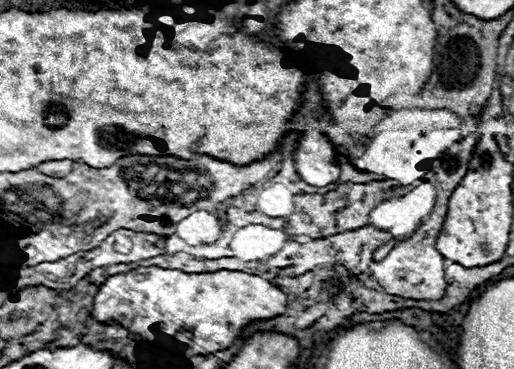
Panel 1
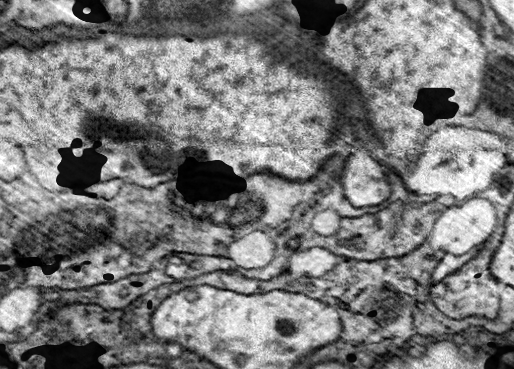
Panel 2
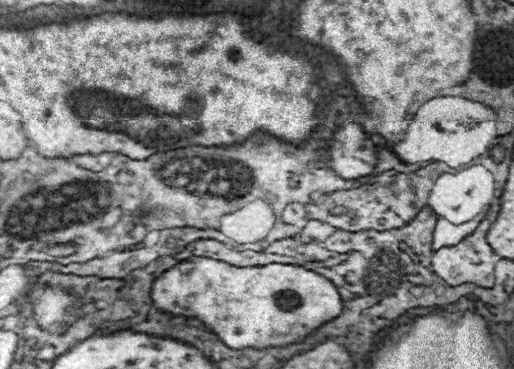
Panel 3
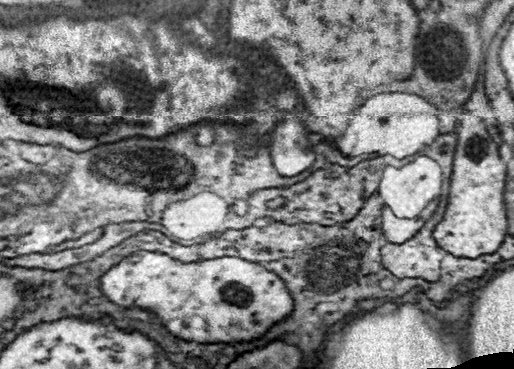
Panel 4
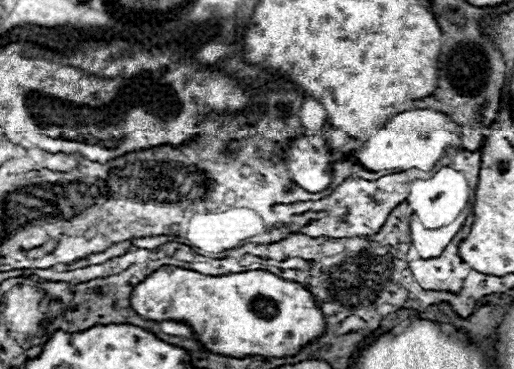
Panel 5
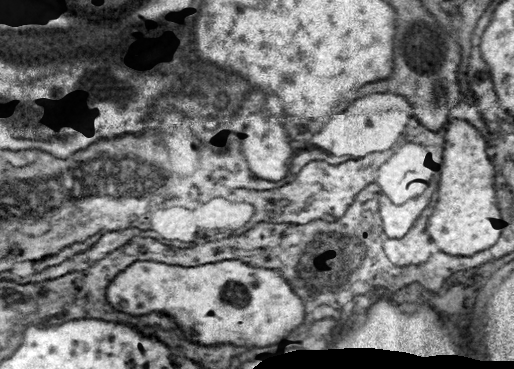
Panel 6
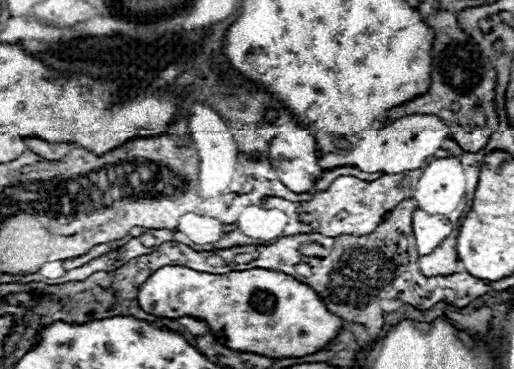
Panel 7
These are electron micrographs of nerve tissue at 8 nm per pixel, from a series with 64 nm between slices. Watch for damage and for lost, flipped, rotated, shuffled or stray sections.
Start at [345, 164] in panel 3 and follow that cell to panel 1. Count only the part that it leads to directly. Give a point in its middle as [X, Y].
[316, 161]

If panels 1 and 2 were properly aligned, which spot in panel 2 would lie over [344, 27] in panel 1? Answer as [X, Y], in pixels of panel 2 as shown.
[397, 49]

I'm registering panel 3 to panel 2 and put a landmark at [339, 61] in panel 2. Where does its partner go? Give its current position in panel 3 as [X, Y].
[333, 33]

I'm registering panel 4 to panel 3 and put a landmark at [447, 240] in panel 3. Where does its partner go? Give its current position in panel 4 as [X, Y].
[395, 235]

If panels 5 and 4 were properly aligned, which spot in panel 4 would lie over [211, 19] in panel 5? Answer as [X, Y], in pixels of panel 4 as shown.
[184, 4]

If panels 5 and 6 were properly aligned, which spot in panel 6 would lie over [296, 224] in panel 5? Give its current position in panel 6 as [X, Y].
[264, 212]

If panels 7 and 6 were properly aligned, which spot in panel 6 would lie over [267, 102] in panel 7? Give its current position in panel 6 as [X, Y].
[228, 92]

